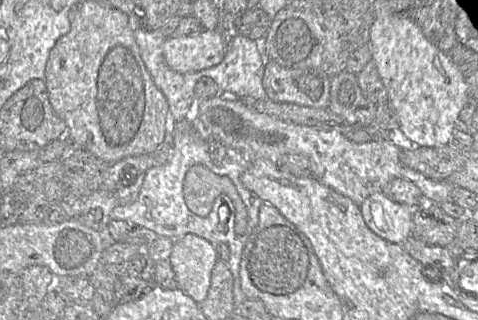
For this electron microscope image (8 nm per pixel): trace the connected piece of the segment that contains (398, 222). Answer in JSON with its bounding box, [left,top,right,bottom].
[360,193,416,244]

